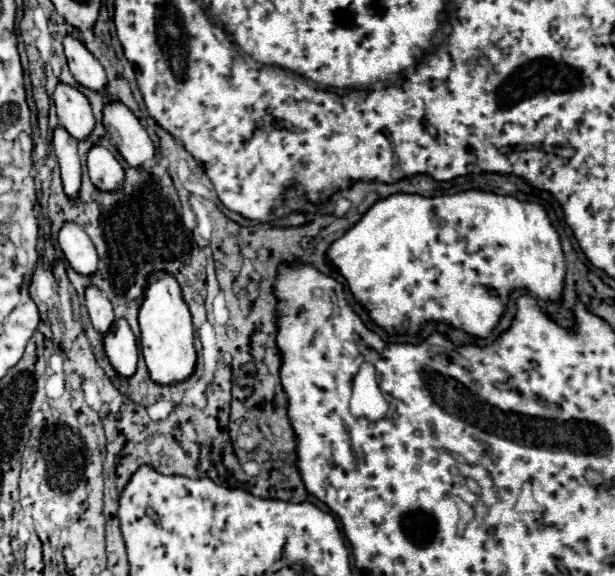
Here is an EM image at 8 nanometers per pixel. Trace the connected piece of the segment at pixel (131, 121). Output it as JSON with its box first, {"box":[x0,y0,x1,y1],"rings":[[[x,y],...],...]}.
{"box":[104,103,154,167],"rings":[[[110,103],[104,107],[104,127],[112,145],[120,151],[130,167],[142,167],[154,159],[154,145],[146,129],[134,117],[134,113],[122,103]]]}

